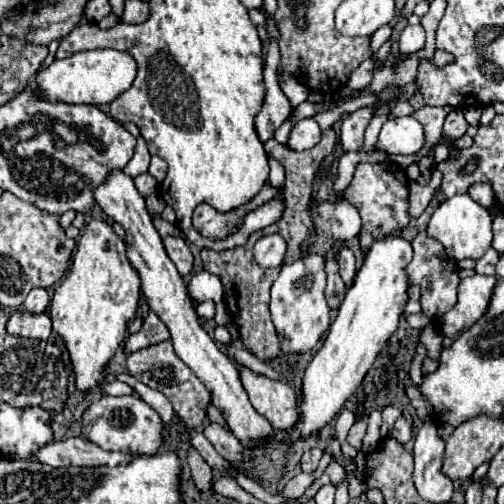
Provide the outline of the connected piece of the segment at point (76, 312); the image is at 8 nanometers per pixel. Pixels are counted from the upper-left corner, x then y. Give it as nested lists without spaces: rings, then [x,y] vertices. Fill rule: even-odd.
[[[90,220],[86,228],[82,230],[82,236],[76,244],[76,254],[72,260],[72,268],[68,276],[56,286],[52,302],[50,302],[50,318],[54,324],[54,330],[60,334],[60,338],[66,342],[66,348],[70,352],[70,360],[76,374],[76,388],[88,392],[104,378],[104,368],[108,360],[114,356],[116,348],[122,344],[126,336],[128,320],[134,318],[136,308],[140,300],[140,278],[138,272],[130,266],[130,260],[126,258],[126,244],[122,238],[116,236],[112,226],[104,220]]]

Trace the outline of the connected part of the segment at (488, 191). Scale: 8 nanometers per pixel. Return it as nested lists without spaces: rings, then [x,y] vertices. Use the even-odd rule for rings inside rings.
[[[476,182],[470,186],[468,194],[472,194],[472,198],[482,204],[484,208],[490,208],[492,202],[494,202],[494,192],[492,192],[492,186],[490,182]]]

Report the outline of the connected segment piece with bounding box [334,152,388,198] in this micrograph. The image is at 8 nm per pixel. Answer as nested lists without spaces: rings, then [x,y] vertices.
[[[344,152],[340,156],[340,162],[338,162],[338,180],[334,182],[334,190],[336,194],[342,198],[342,192],[344,188],[350,184],[352,176],[354,176],[354,168],[358,162],[380,162],[380,160],[388,160],[388,154],[380,154],[380,152],[370,152],[370,154],[364,154],[364,152]]]

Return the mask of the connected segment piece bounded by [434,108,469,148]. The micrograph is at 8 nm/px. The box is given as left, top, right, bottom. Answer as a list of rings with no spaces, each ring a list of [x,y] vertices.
[[[456,108],[455,111],[448,113],[443,124],[442,135],[440,141],[435,145],[436,148],[440,144],[444,144],[445,138],[450,140],[458,139],[464,135],[469,127],[461,109]]]

